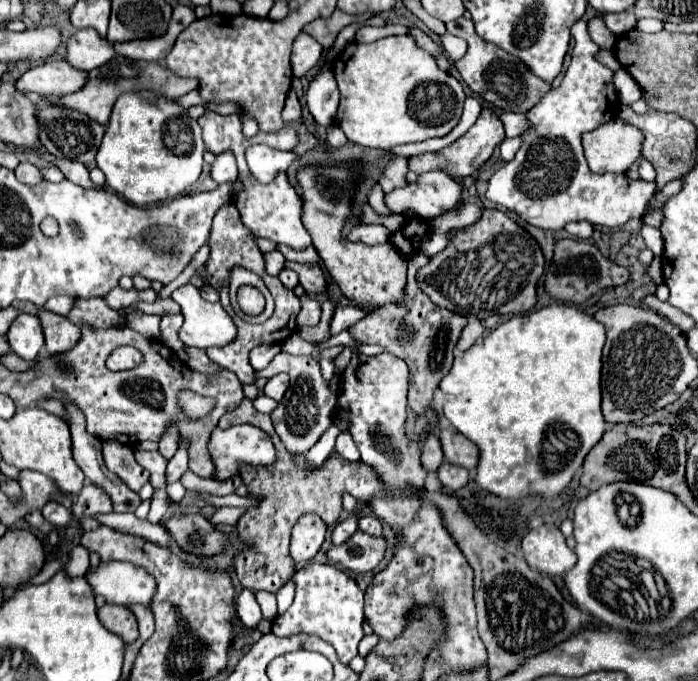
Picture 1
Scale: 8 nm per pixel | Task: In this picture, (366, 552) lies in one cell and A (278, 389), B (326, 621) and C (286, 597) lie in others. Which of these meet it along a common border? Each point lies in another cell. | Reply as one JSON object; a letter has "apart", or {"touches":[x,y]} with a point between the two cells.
{"A":"apart","B":{"touches":[340,567]},"C":"apart"}

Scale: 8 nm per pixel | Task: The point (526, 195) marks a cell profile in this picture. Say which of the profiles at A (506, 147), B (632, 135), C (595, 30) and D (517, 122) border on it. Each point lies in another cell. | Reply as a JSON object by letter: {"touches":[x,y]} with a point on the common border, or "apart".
{"A":{"touches":[517,150]},"B":{"touches":[584,153]},"C":{"touches":[591,38]},"D":{"touches":[528,122]}}

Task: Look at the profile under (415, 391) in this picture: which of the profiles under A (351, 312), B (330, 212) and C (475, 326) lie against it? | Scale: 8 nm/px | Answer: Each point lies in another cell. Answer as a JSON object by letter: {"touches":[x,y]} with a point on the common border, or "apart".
{"A":{"touches":[359,320]},"B":{"touches":[393,302]},"C":{"touches":[461,332]}}

